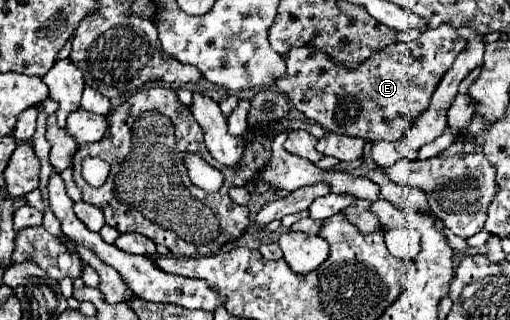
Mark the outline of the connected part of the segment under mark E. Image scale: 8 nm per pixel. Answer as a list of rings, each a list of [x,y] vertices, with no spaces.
[[[441,24],[441,28],[425,30],[415,42],[391,44],[389,48],[385,48],[385,52],[377,52],[377,56],[365,60],[365,64],[361,64],[357,70],[341,68],[339,64],[333,64],[333,60],[329,60],[329,56],[325,56],[323,52],[313,52],[313,48],[293,48],[293,52],[285,56],[287,76],[277,80],[275,86],[279,92],[289,96],[293,106],[303,112],[307,120],[321,124],[327,132],[359,136],[369,142],[403,140],[409,132],[409,126],[429,106],[429,100],[437,84],[441,82],[441,76],[451,68],[457,54],[465,48],[467,40],[461,38],[451,24]]]

